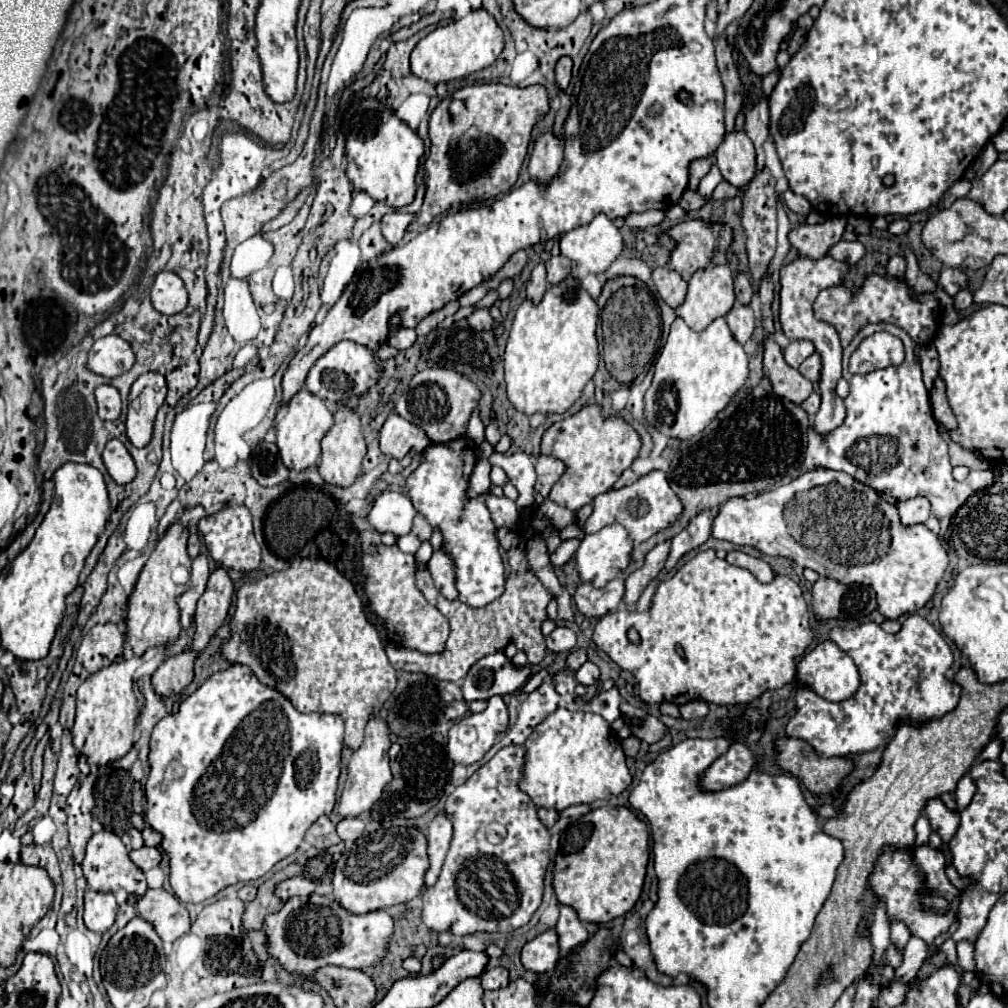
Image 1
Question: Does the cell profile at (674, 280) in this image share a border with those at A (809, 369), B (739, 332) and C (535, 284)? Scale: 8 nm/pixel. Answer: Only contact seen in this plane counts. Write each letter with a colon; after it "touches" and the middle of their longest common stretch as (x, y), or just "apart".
A: apart
B: apart
C: apart

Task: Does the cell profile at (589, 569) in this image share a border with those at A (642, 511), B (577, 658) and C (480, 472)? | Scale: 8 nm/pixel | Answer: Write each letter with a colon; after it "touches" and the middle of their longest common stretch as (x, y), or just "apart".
A: touches (610, 524)
B: apart
C: apart

